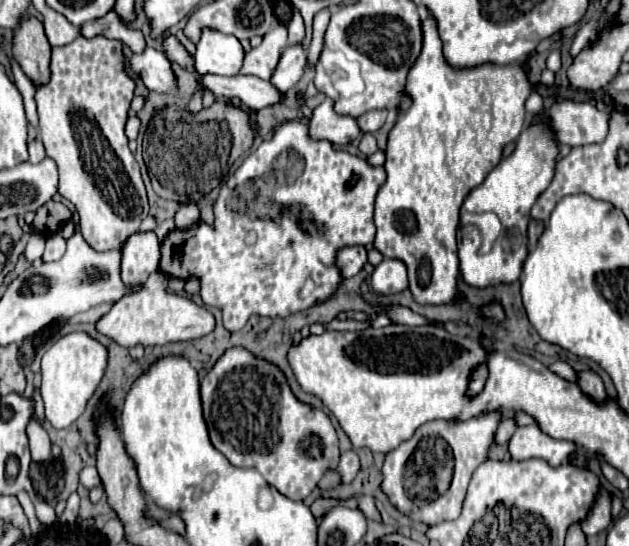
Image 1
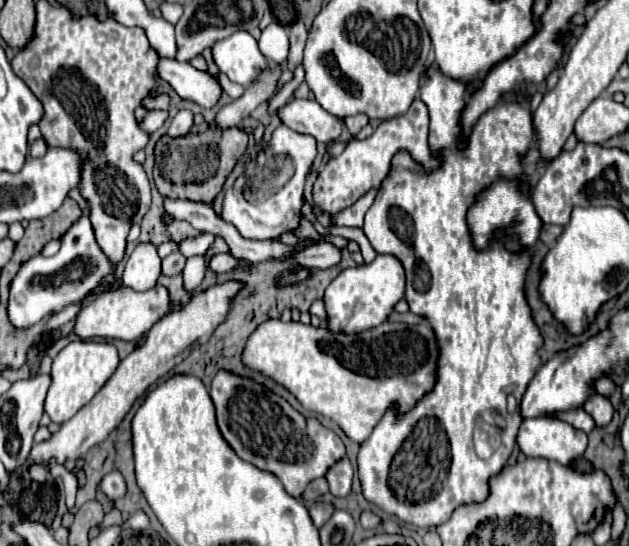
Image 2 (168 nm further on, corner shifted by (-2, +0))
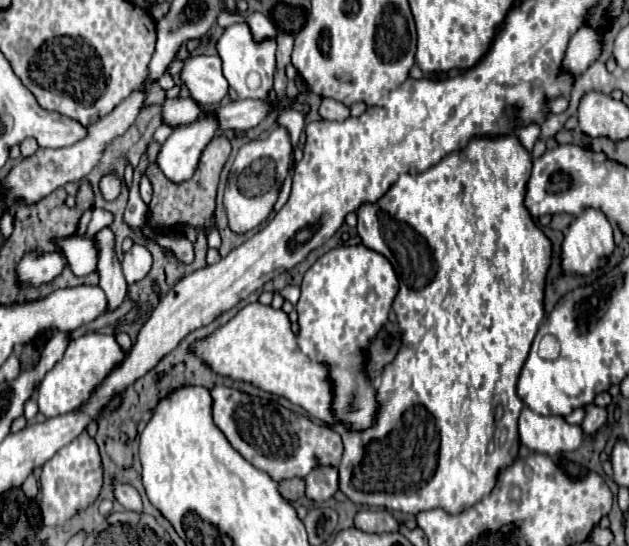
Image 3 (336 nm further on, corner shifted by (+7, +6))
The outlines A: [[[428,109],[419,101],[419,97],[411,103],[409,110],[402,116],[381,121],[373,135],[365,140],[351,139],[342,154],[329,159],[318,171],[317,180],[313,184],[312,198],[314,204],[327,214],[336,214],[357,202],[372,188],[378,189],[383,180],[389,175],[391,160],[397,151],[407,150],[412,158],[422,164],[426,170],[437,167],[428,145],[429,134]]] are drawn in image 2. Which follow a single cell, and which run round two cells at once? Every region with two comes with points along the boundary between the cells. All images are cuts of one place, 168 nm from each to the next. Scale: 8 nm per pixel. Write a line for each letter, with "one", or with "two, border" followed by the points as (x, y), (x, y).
A: one

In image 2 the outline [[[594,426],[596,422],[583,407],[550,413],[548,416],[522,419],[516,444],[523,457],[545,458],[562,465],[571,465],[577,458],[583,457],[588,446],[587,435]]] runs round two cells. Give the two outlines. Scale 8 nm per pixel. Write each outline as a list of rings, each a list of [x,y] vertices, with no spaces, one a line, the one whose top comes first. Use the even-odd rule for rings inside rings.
[[[583,407],[550,413],[548,417],[567,422],[567,424],[571,424],[571,426],[585,433],[590,433],[594,426],[596,426],[596,422],[594,422],[592,416],[587,414],[587,412],[583,410]]]
[[[548,416],[522,419],[516,444],[523,457],[539,457],[571,465],[587,449],[588,433]]]

